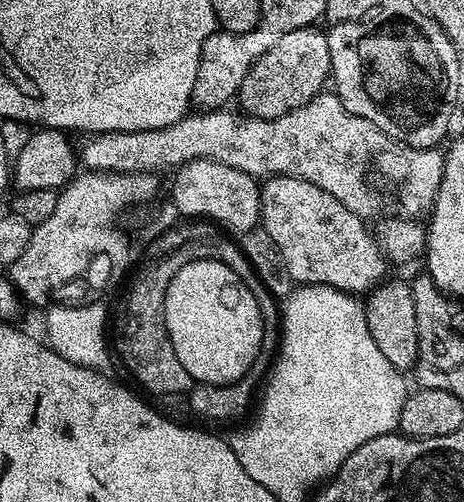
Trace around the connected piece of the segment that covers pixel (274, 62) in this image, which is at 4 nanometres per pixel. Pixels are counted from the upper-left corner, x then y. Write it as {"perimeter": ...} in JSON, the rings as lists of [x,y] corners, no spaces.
{"perimeter":[[[311,26],[292,30],[263,54],[244,74],[244,82],[236,97],[236,104],[245,115],[271,120],[280,118],[316,98],[331,79],[328,38],[321,27]]]}

